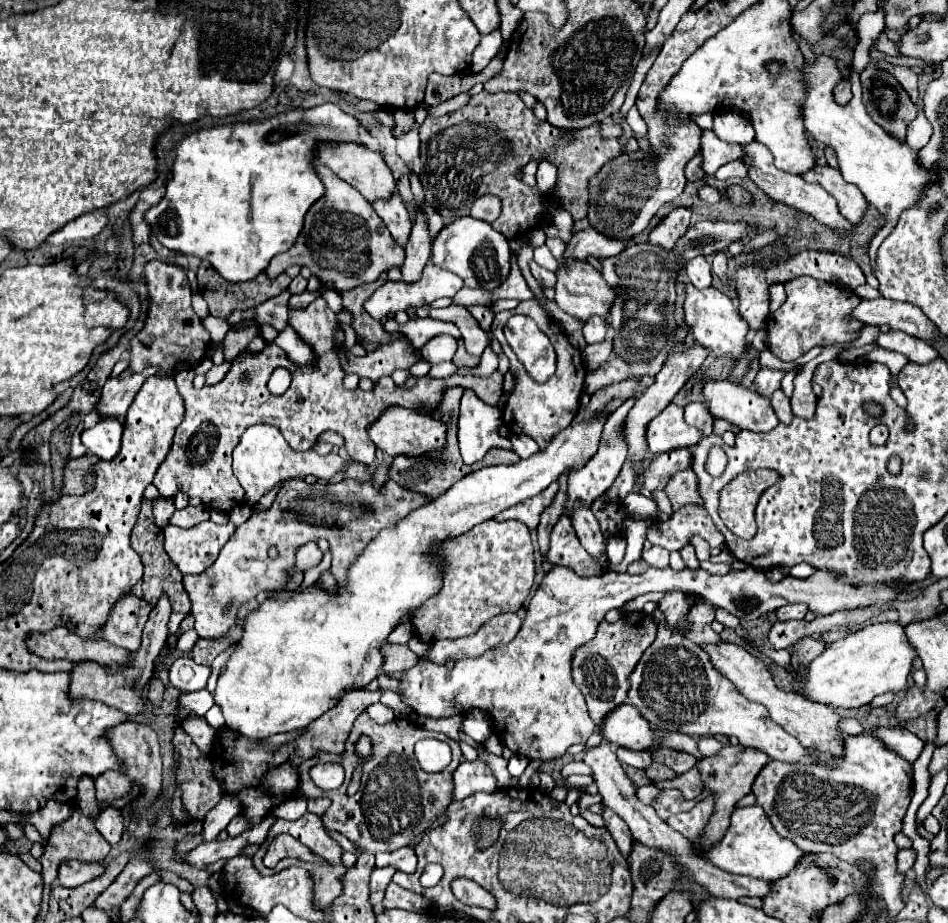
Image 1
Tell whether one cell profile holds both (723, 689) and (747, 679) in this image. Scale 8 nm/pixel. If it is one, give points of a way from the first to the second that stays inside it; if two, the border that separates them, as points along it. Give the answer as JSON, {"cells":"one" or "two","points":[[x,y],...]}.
{"cells":"two","points":[[707,654],[716,671],[720,672],[720,675],[725,676],[730,683],[733,683],[734,687],[746,699],[754,703],[761,703],[769,713]]}

